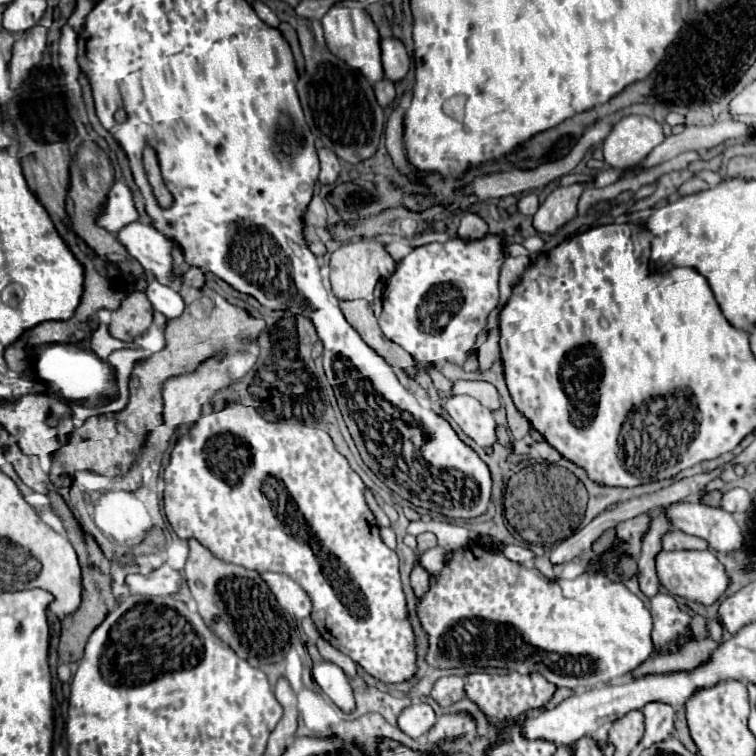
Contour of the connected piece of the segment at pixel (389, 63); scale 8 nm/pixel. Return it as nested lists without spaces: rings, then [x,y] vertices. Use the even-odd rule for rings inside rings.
[[[396,37],[382,39],[382,67],[384,67],[384,77],[390,81],[400,81],[408,69],[410,69],[410,55],[404,49],[402,41]]]

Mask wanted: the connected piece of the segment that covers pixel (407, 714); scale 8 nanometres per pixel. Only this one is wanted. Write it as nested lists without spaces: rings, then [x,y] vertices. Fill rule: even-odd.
[[[412,703],[398,715],[398,727],[412,739],[426,733],[436,723],[436,713],[428,703]]]

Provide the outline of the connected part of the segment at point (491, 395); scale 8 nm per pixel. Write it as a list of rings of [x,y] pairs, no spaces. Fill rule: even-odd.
[[[454,381],[452,393],[454,395],[470,393],[472,397],[476,397],[490,411],[500,407],[500,395],[498,395],[496,387],[492,383],[488,383],[488,381]]]

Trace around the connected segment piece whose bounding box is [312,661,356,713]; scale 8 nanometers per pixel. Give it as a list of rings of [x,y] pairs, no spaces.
[[[322,661],[320,665],[316,665],[312,669],[312,679],[318,683],[318,687],[344,711],[344,713],[352,713],[356,703],[354,703],[354,695],[352,695],[352,687],[346,679],[346,675],[342,675],[340,667],[334,667],[334,663],[326,663]]]

